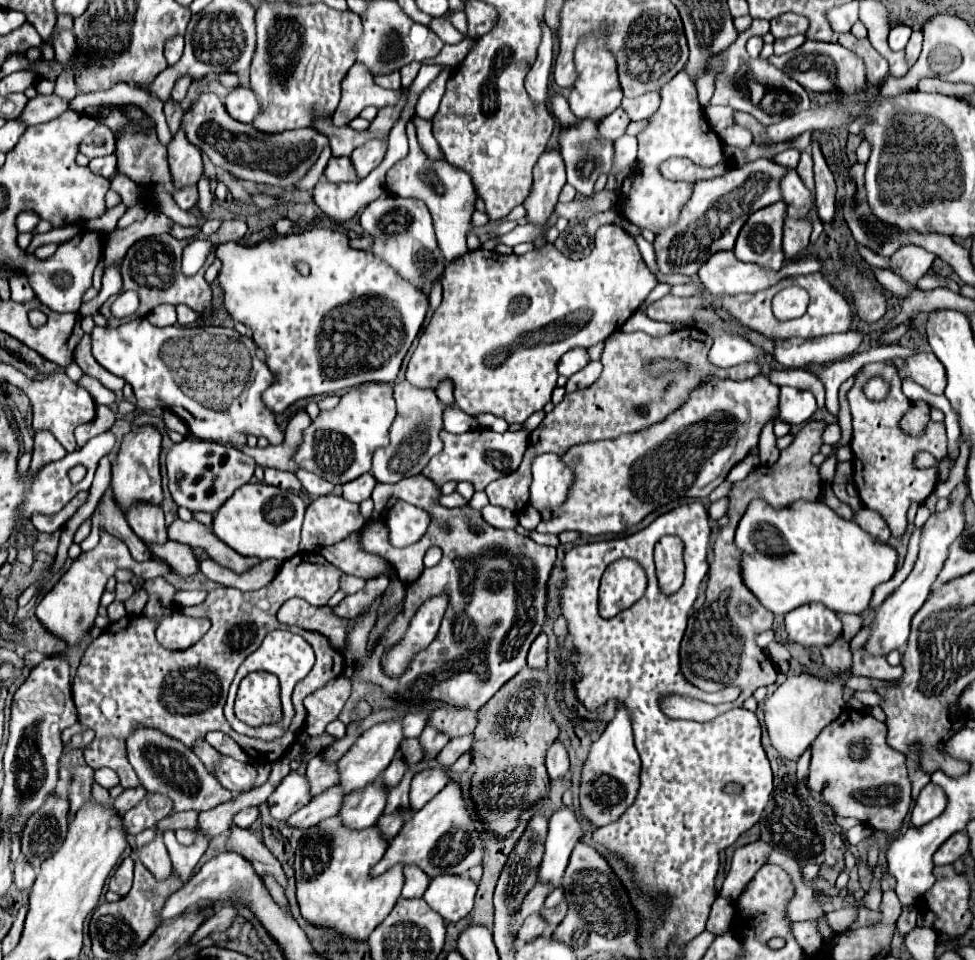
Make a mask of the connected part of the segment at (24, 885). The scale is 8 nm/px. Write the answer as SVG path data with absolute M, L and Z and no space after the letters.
M17 860L15 862L15 878L13 878L13 884L17 886L17 890L31 890L35 882L35 870L29 868L29 864L25 860Z

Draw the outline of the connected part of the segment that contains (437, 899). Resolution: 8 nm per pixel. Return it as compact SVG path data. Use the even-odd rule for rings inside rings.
M441 874L431 880L423 898L445 922L457 922L471 912L475 894L477 882L467 874Z

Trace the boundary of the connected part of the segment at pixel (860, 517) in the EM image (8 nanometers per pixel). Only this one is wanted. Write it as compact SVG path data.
M863 508L859 510L859 514L855 514L855 522L867 530L873 538L877 538L879 542L887 542L891 538L889 526L885 526L885 520L881 518L879 512L871 510L871 508Z

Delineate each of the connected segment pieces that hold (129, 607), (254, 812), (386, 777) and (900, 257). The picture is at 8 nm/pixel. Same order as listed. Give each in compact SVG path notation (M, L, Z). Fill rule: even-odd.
M140 589L137 593L134 593L128 601L125 602L125 609L128 615L137 616L142 614L143 608L147 603L148 596L147 593Z
M245 808L245 810L237 812L237 816L235 816L233 820L235 820L237 826L241 826L241 828L249 828L257 818L259 818L259 808Z
M397 756L397 758L393 760L393 764L389 764L389 768L385 770L385 774L383 774L383 784L385 784L387 788L393 788L395 784L399 784L399 780L401 780L403 774L405 774L405 770L407 770L405 760L401 760L401 756Z
M909 244L893 254L891 266L903 280L909 280L911 284L915 284L923 274L929 272L933 260L935 260L933 254L921 252L919 246Z

